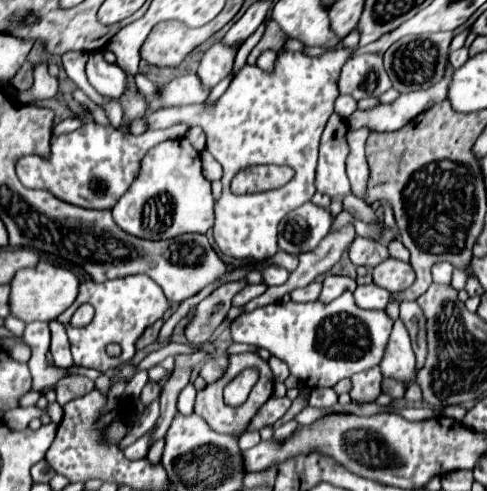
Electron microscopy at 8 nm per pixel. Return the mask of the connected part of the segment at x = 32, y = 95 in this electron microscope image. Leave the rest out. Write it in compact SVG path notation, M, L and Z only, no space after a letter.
M38 63L34 67L34 85L30 91L18 93L20 103L32 103L36 99L50 99L58 93L58 79L48 73L48 63Z

